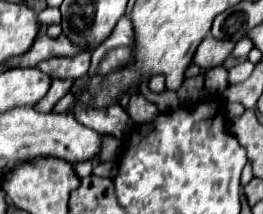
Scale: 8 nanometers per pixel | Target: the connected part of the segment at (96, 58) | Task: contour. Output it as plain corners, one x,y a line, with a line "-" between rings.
122,17
122,19
118,21
118,25
114,27
110,39
106,39
106,41
92,53
92,57
90,57
90,71
88,71
88,73
92,73
92,75
96,73
100,59
102,59
110,49
114,49
114,47
122,47
122,45
124,45
124,47
130,47
132,43
134,43
132,23
130,23
128,17

